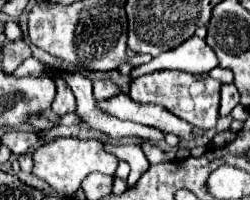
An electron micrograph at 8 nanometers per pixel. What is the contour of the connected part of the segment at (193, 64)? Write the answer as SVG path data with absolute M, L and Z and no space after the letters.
M191 37L185 43L181 43L177 49L165 51L149 63L133 68L130 77L135 79L160 69L177 69L199 75L199 73L209 73L217 65L219 61L215 51L203 39Z

